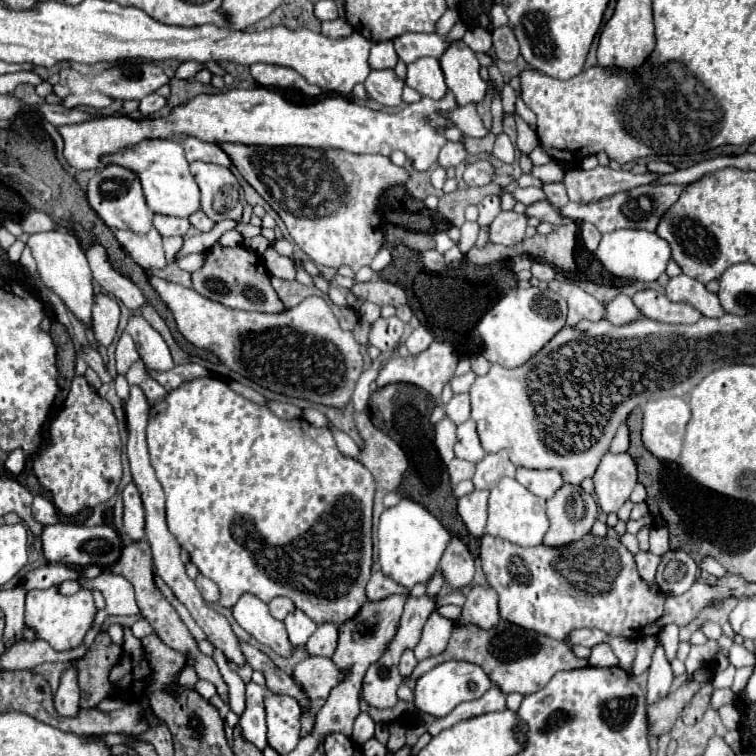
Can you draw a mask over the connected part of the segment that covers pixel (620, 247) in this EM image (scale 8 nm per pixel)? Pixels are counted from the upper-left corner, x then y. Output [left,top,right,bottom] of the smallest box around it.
[595,229,671,281]

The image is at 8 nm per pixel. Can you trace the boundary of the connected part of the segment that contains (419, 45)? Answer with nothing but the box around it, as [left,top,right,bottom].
[395,21,465,63]

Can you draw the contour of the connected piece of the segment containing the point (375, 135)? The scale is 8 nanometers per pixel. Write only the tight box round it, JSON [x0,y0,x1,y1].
[59,87,457,171]

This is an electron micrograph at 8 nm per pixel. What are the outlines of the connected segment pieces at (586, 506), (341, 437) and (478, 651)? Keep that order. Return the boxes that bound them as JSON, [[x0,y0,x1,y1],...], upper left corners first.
[[543,485,597,547],[331,427,359,459],[411,621,587,695]]

